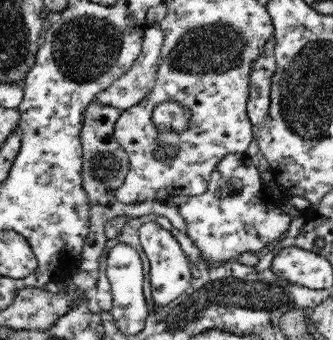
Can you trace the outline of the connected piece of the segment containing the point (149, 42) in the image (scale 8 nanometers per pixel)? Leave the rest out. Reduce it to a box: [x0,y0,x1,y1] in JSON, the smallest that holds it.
[95,26,163,111]

